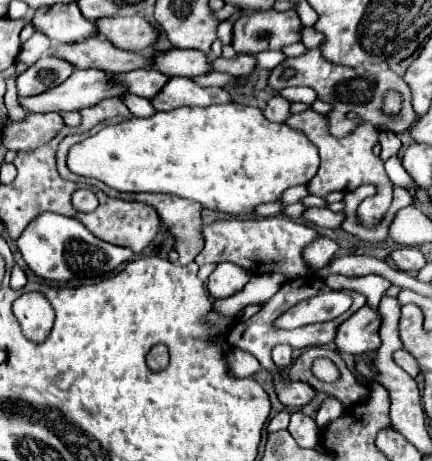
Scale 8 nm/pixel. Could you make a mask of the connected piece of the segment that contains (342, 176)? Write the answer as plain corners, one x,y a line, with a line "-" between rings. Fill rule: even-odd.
303,111
303,113
297,113
297,115
291,115
285,125
293,127
293,129
301,129
307,139
319,149
319,157
321,157
321,165
319,165
319,171
317,175
309,181
307,189
311,195
317,195
317,197
327,197
329,193
333,191
353,191
361,185
375,185
379,191
383,193
391,193
393,191
393,185
383,169
383,161
379,157
373,155
373,145
377,143
377,135
379,131
373,127
373,125
361,125
357,127
349,137
343,137
343,139
335,139
329,135
327,131
327,119
315,111

